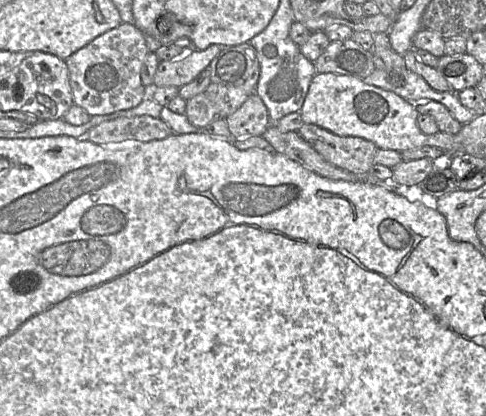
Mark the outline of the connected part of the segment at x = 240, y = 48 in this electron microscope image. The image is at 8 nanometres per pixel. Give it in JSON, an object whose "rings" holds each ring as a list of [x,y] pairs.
{"rings":[[[249,43],[224,46],[209,65],[212,83],[238,87],[249,94],[255,93],[260,62],[256,50]]]}

